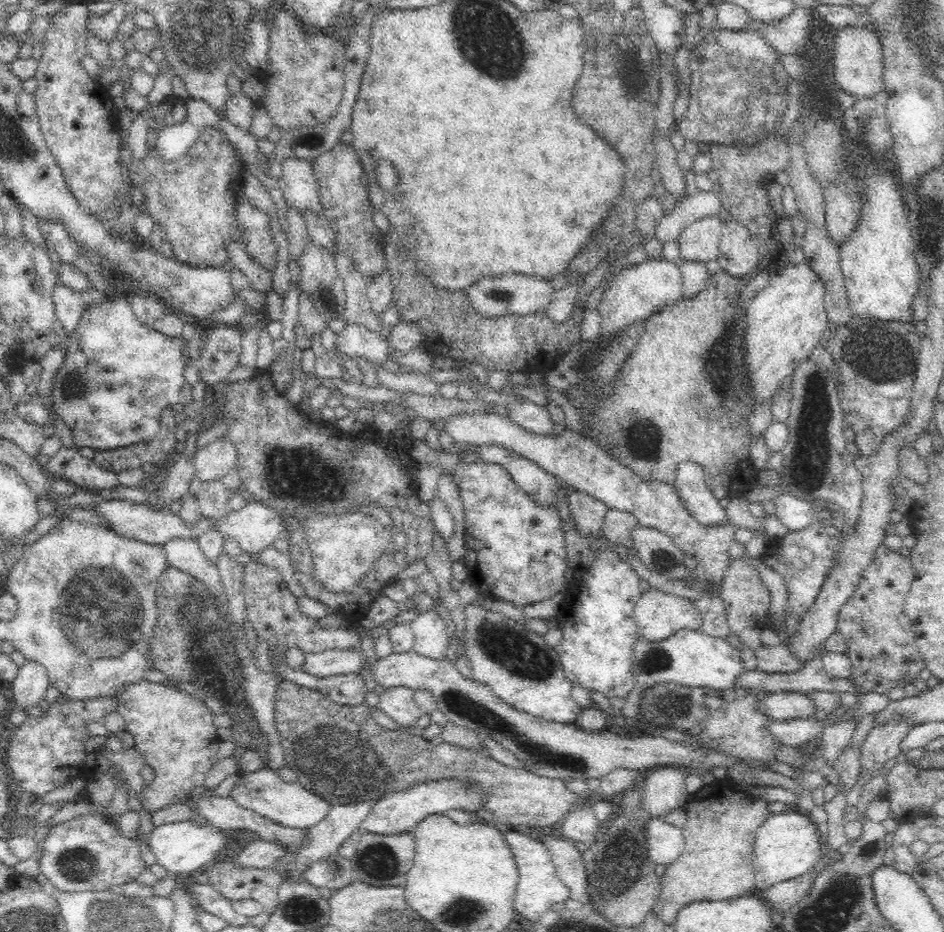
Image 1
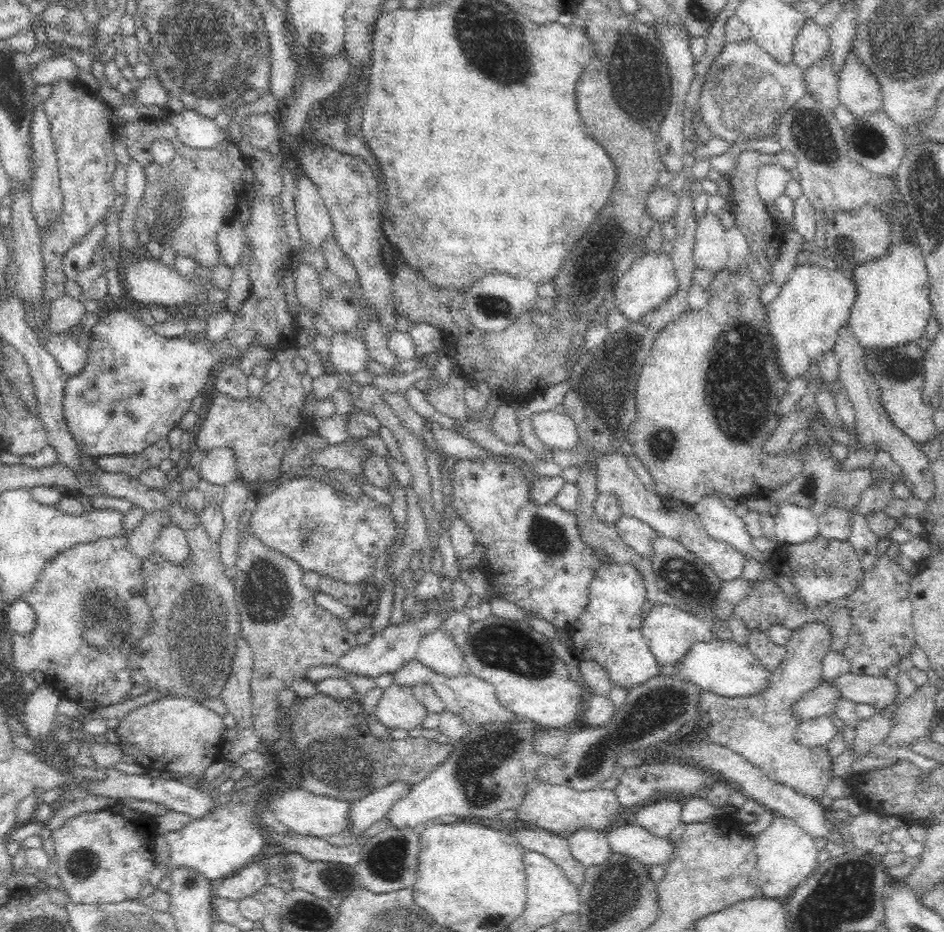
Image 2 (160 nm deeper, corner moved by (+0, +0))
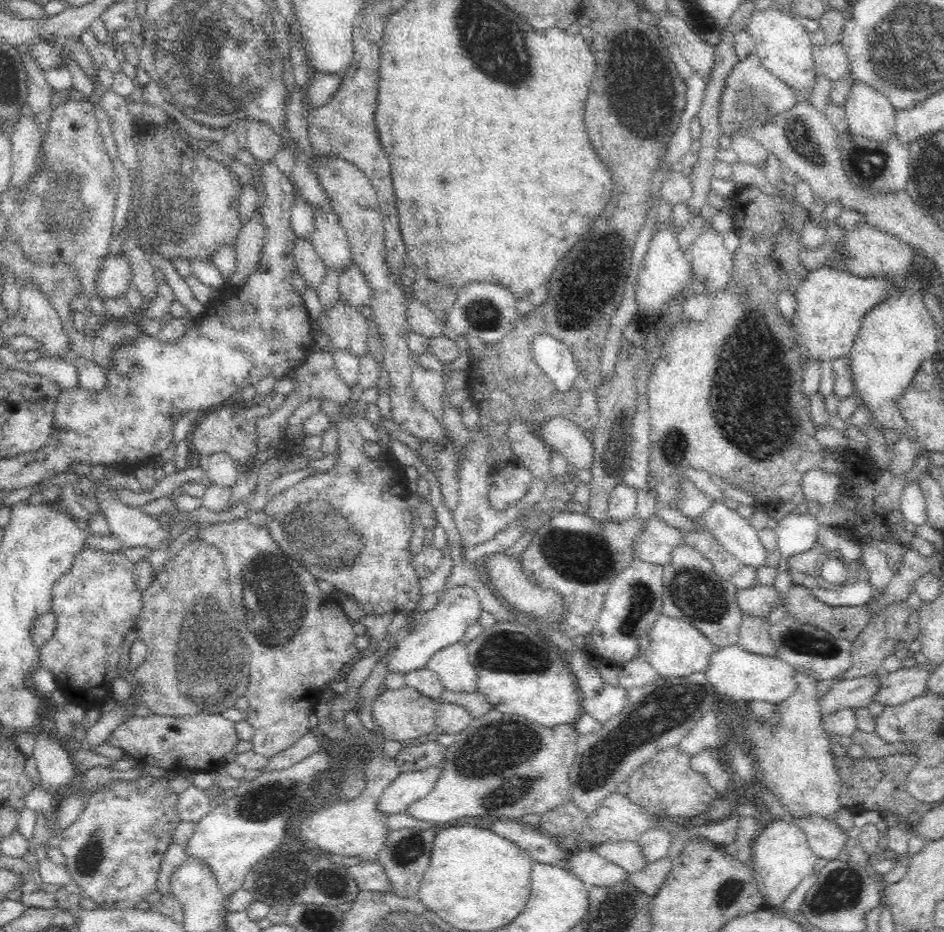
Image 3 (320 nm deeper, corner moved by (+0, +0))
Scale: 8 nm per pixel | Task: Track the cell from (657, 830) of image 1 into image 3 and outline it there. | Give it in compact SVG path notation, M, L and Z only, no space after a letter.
M622 840L622 842L614 842L614 844L596 845L594 850L604 861L619 866L629 875L640 872L646 866L639 842Z

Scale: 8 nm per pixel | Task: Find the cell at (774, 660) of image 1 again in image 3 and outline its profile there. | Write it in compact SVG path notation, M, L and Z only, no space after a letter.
M743 614L739 647L751 653L774 656L774 646L768 638L768 626L769 622L764 617Z

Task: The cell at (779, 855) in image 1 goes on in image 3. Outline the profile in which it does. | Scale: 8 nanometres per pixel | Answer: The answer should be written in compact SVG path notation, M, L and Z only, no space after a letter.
M780 818L755 835L752 850L753 879L765 906L771 909L783 907L802 880L812 874L817 860L808 845L806 834L794 822L782 821Z

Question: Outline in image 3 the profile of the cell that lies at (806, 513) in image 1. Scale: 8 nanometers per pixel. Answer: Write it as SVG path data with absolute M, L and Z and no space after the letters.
M808 512L803 515L789 513L776 523L774 531L777 536L778 552L782 554L783 561L818 546L820 525L816 516L811 516Z

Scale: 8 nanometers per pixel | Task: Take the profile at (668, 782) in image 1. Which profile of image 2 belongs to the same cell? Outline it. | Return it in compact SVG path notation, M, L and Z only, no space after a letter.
M672 798L658 800L634 811L635 823L659 840L666 840L681 822L682 807Z

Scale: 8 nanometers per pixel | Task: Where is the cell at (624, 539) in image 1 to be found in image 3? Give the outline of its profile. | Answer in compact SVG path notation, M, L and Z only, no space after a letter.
M661 518L645 521L645 529L635 544L637 558L649 564L668 566L675 548L685 544L685 534L680 529L666 525Z

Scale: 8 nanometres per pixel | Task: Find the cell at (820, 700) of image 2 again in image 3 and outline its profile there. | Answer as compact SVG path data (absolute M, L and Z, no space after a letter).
M882 669L879 673L831 682L830 690L819 702L821 714L825 716L842 709L867 708L875 701L881 689L881 684L879 684L881 673L886 672Z

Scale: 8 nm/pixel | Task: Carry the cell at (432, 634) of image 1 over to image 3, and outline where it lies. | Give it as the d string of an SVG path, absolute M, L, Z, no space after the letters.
M456 643L443 648L426 665L437 674L443 689L456 693L478 691L477 667L470 662L467 647L463 644Z

